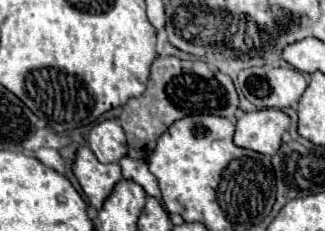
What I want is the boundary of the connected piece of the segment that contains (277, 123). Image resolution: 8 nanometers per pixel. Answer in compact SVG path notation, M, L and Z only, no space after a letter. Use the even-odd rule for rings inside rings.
M276 108L242 114L236 122L234 144L266 156L274 156L280 148L282 134L290 126L290 118Z

